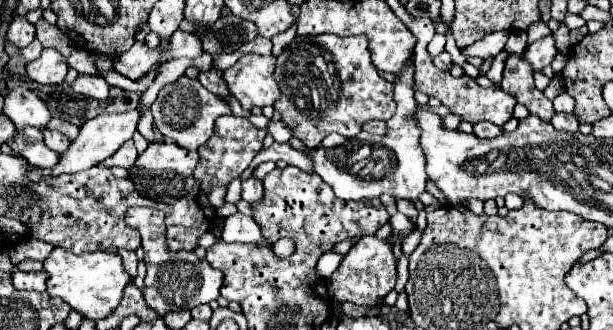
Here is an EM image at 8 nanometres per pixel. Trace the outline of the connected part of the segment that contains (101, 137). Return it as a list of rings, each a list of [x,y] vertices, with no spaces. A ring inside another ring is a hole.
[[[129,110],[129,112],[123,112],[123,114],[99,114],[97,118],[93,118],[93,120],[89,120],[87,124],[81,126],[79,136],[71,142],[71,146],[69,146],[63,154],[59,154],[57,166],[45,168],[45,170],[29,168],[27,180],[29,180],[29,182],[39,182],[39,180],[49,178],[49,176],[57,178],[57,176],[61,176],[61,174],[75,174],[75,172],[87,170],[87,168],[91,168],[91,166],[97,166],[97,164],[103,162],[105,158],[113,156],[113,154],[121,148],[121,144],[133,136],[133,132],[137,130],[137,120],[139,120],[137,110]]]

